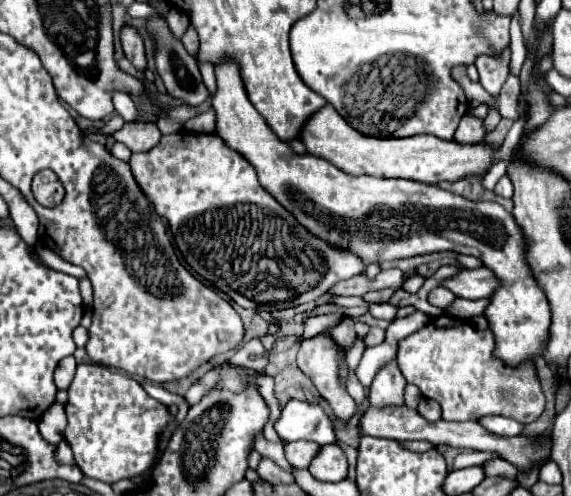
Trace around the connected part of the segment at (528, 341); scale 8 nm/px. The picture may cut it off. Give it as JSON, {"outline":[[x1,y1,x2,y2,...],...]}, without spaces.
{"outline":[[233,60,217,64,215,76,217,90,211,104,217,116,217,136,253,164,259,184,289,210,303,228,339,250,351,250,365,266,443,250,481,258,501,280,501,288,493,294,485,310,489,328,495,334,495,354,505,358,509,366,517,366,541,354,541,340,545,340,545,332,549,330,549,304,545,304,545,294,537,288,523,260,525,242,521,228,517,228,509,212,499,208,497,202,469,202,443,188,413,184,411,180,351,176,323,158,311,154,299,156,287,142,277,138,263,116,253,108,239,66]]}

